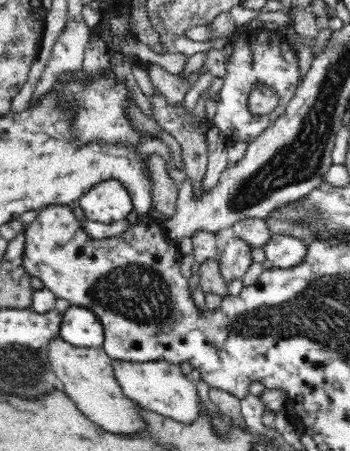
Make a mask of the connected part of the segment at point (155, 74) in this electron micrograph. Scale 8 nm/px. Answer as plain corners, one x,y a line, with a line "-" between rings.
156,63
146,64
146,66
151,82
166,97
166,101
172,105
183,104
184,95
193,87
192,84
200,76
200,73
196,71
186,75
184,78
180,78
180,74
171,74
159,65
156,65

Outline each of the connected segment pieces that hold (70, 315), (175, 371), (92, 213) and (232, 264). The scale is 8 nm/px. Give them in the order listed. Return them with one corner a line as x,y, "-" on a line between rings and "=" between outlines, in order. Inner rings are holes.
71,305
63,314
60,336
78,348
102,347
104,329
95,312
=
112,359
112,367
125,396
146,410
178,420
182,424
192,424
203,412
203,404
200,402
196,383
180,371
179,364
168,361
138,363
=
104,180
78,200
86,218
102,224
124,220
133,208
128,189
119,180
=
233,236
228,240
218,258
222,278
227,283
234,278
241,280
246,274
248,267
253,263
250,257
251,248
252,246
240,240
238,236

